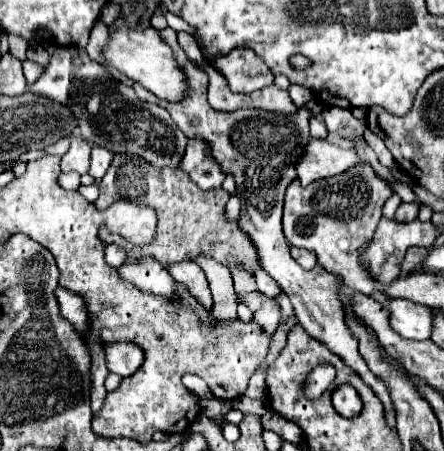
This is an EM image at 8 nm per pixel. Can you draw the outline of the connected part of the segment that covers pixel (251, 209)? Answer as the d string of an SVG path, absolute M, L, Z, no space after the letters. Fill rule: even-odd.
M165 28L159 32L159 36L165 40L165 44L171 46L175 60L179 62L181 70L185 70L183 74L187 78L189 88L187 88L183 100L179 100L179 102L161 100L155 94L151 94L149 90L145 90L141 84L135 84L137 96L145 102L153 102L153 104L165 108L171 114L173 122L181 128L181 132L187 138L201 138L201 140L209 142L213 156L221 164L221 170L225 174L229 174L229 172L235 174L237 196L241 198L241 212L243 212L241 214L241 228L255 242L263 270L281 284L281 288L289 296L289 300L295 308L297 320L301 322L305 332L311 338L323 342L333 354L337 354L377 394L377 398L385 406L387 424L395 430L397 418L395 418L395 406L393 406L393 400L389 394L389 386L383 378L377 378L369 370L365 358L359 354L359 342L345 322L343 304L339 300L341 278L331 274L331 272L325 272L323 268L301 270L301 266L297 266L297 262L291 258L289 244L283 236L283 228L281 228L283 196L285 196L287 186L295 180L293 162L297 162L297 158L301 156L301 152L305 148L305 142L309 140L311 112L305 106L301 106L297 110L297 114L291 114L291 116L269 114L263 110L249 110L249 108L241 108L241 110L233 110L233 112L213 110L207 102L207 96L205 96L209 78L201 68L197 68L193 62L189 62L185 52L179 48L175 30ZM245 216L249 218L249 222L243 222Z

